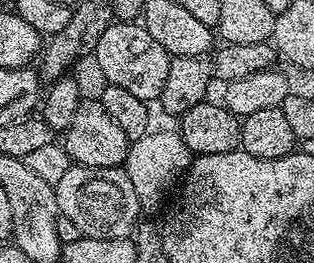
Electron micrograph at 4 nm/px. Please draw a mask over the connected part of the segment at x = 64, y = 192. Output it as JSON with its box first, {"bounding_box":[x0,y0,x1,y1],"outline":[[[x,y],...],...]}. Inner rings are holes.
{"bounding_box":[54,165,141,239],"outline":[[[74,165],[70,169],[66,169],[62,181],[58,181],[54,186],[61,216],[74,221],[83,238],[127,239],[135,232],[137,223],[141,222],[140,198],[138,193],[134,193],[134,185],[130,185],[130,177],[124,172],[123,166],[82,167]]]}

